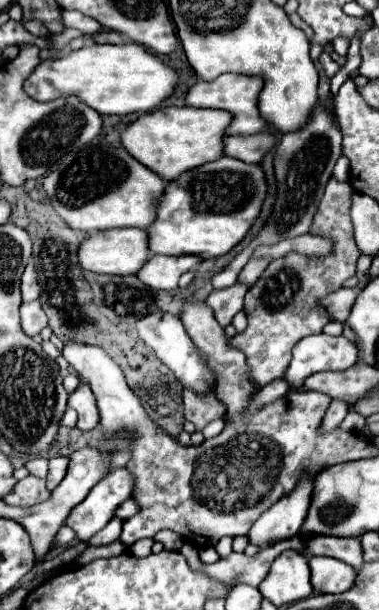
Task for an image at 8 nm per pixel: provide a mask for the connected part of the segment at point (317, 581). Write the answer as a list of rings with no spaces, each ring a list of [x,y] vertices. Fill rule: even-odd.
[[[310,557],[312,587],[316,593],[344,593],[352,587],[356,571],[332,557]]]

